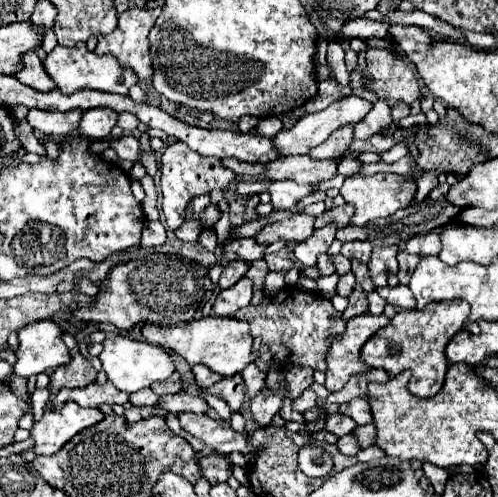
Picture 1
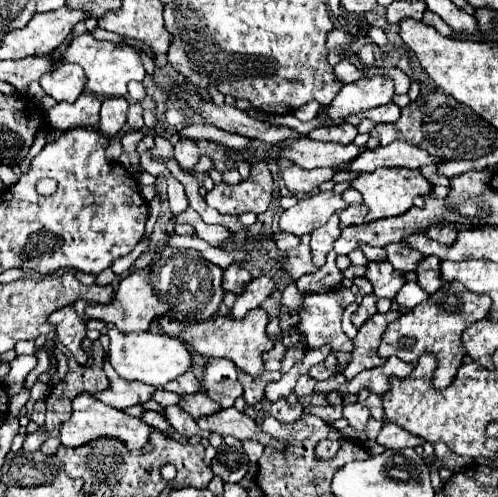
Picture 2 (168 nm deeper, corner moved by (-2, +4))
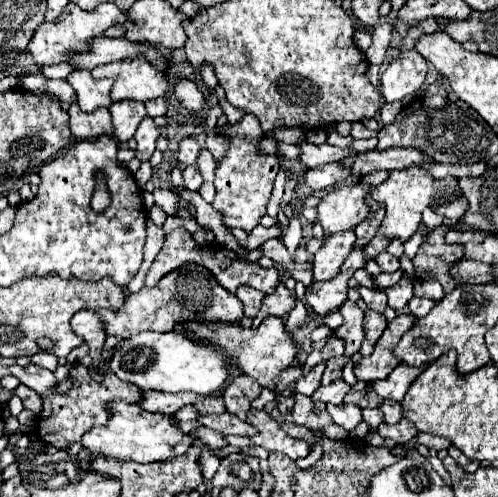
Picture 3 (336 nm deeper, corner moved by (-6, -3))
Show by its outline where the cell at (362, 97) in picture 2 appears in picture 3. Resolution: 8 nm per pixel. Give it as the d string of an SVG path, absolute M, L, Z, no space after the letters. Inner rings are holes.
M416 50L402 52L380 76L380 92L384 102L414 96L424 82L426 70L428 62Z

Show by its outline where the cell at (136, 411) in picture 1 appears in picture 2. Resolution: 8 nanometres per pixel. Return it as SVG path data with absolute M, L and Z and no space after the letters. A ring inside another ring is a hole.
M178 405L166 407L166 419L168 419L168 423L170 423L180 435L184 435L184 437L194 437L194 435L198 435L198 437L208 437L208 435L210 435L208 431L202 431L202 429L198 427L198 423L196 423L186 411L182 411Z

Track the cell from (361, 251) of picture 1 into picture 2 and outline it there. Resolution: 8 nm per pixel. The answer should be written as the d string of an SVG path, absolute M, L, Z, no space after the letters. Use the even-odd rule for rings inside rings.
M360 245L360 251L368 257L368 261L386 261L386 251L384 251L384 247Z

